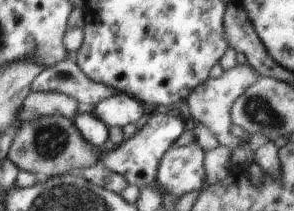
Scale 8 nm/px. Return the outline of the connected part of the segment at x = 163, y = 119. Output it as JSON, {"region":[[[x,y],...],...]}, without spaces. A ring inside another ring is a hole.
{"region":[[[167,113],[149,115],[147,122],[132,138],[128,138],[116,146],[108,146],[101,157],[103,164],[113,172],[126,178],[128,185],[136,185],[139,189],[155,183],[159,161],[167,149],[184,133],[186,123],[178,117]]]}

